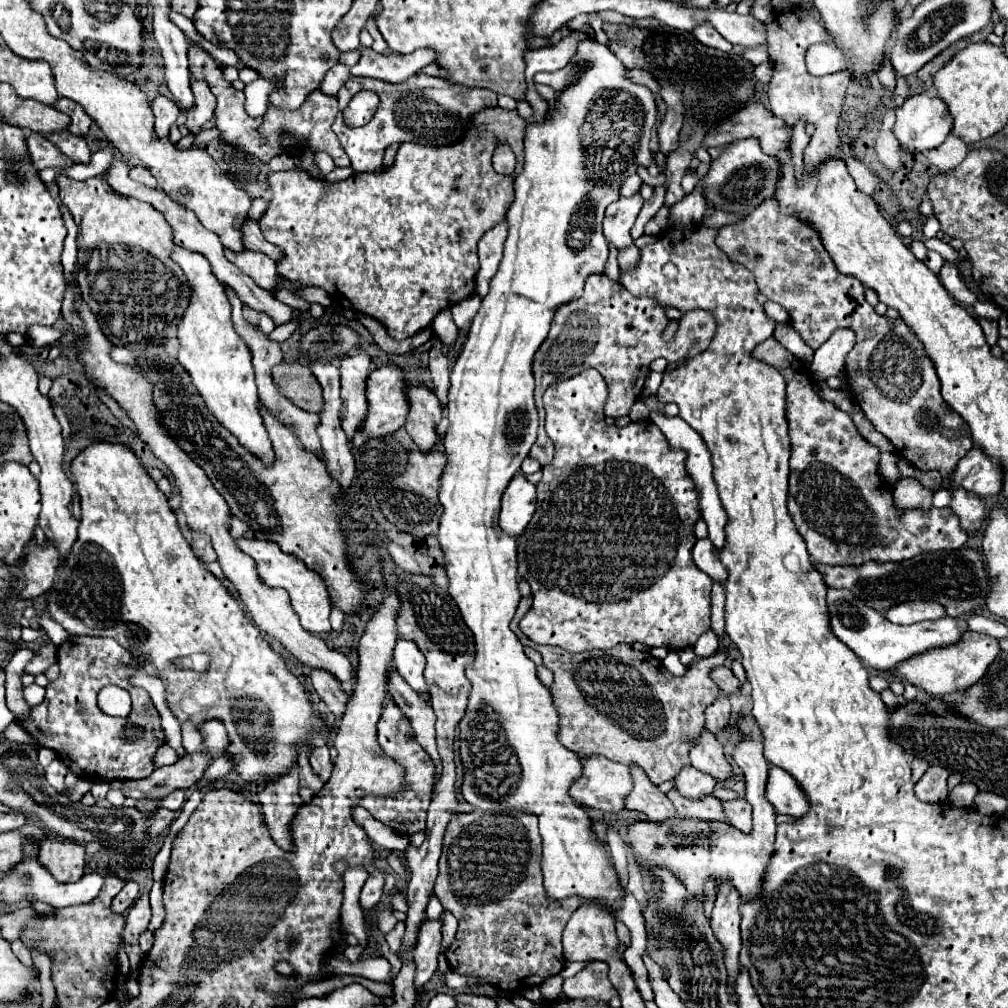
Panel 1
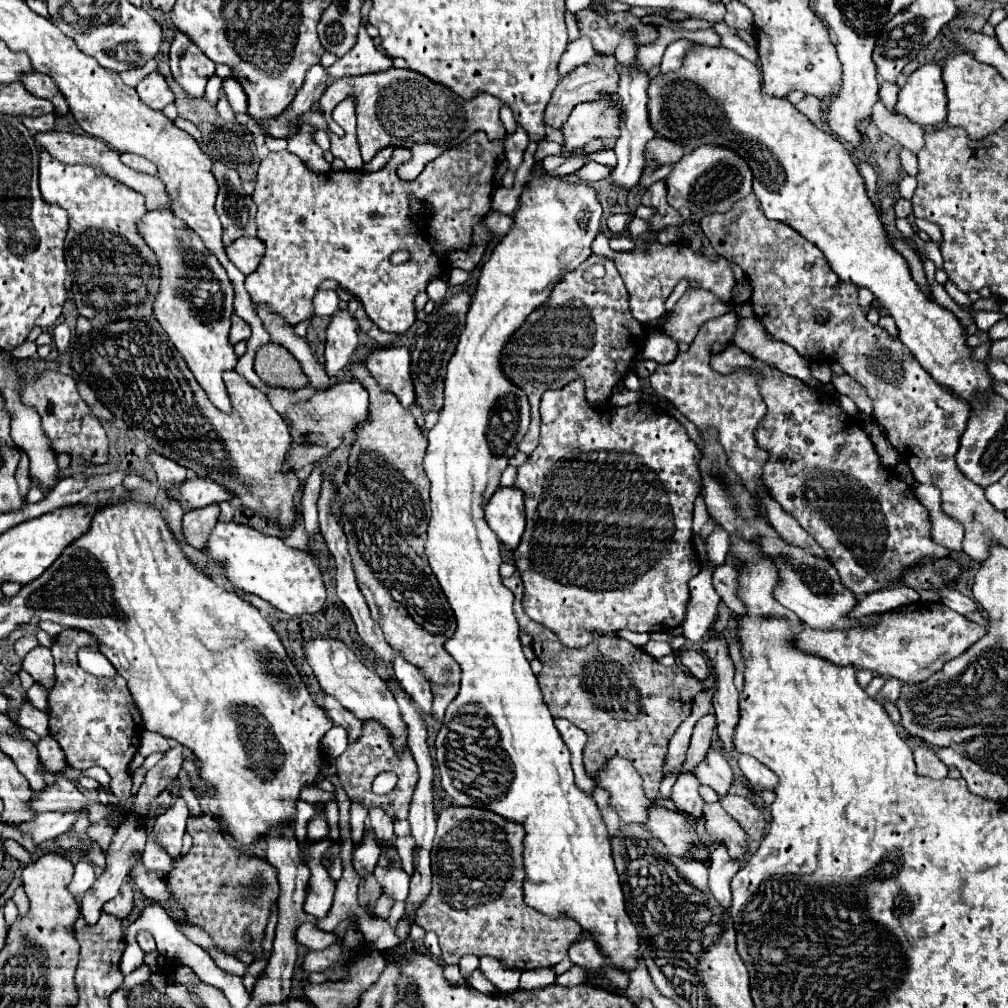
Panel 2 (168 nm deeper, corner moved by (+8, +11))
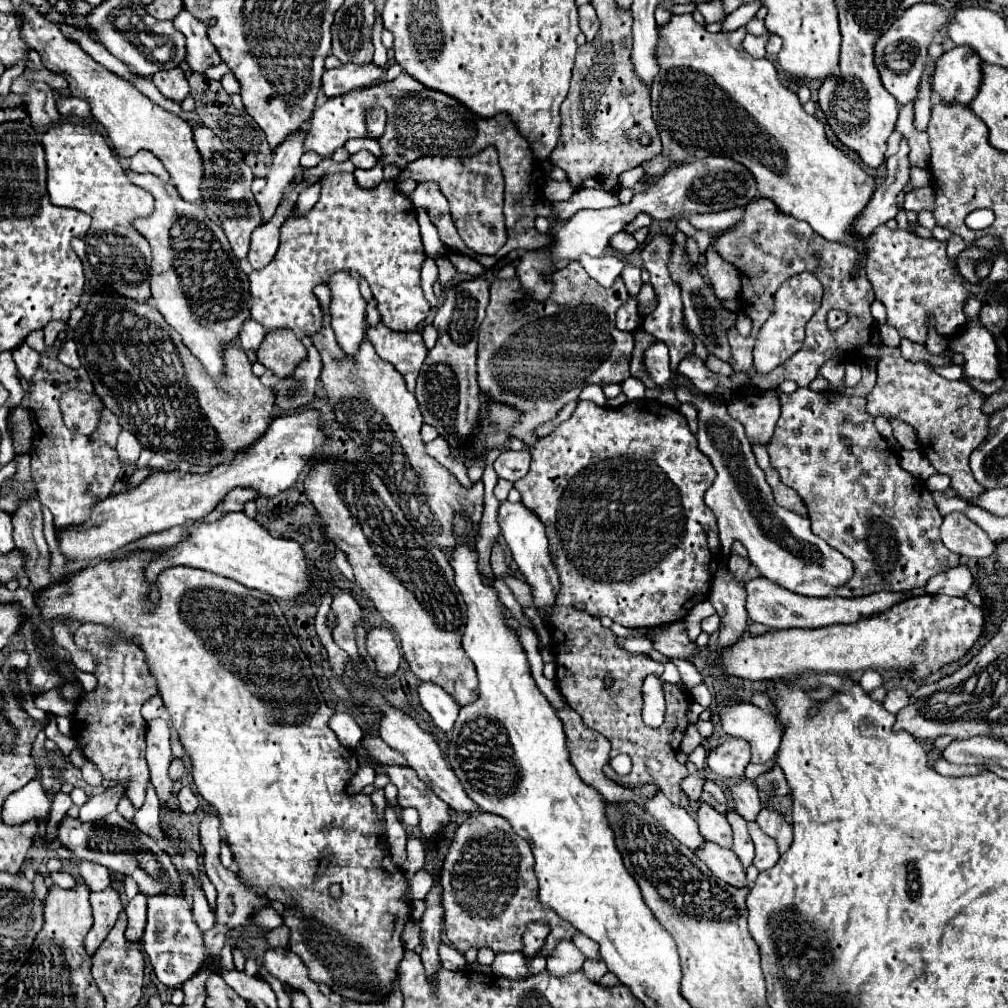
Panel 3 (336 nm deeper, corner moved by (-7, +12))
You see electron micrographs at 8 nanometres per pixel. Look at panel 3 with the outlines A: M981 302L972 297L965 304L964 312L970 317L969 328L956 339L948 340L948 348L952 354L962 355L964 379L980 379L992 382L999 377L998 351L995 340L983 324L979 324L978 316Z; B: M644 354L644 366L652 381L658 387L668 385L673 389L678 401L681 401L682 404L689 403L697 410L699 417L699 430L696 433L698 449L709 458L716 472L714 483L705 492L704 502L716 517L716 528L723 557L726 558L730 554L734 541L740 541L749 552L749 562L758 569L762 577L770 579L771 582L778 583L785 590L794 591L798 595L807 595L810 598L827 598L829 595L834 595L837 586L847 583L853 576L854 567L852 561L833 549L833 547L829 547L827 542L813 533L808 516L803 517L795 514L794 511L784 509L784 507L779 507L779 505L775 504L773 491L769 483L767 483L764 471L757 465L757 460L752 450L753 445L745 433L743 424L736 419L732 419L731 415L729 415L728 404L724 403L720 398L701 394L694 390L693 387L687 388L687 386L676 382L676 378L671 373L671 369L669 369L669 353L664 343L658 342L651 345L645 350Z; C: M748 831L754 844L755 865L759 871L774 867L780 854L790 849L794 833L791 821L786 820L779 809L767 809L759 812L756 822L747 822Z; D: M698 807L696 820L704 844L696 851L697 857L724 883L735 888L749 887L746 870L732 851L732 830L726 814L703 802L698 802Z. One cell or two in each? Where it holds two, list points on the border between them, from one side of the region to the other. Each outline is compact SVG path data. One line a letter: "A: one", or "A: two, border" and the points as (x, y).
A: one
B: one
C: two, border (756, 821), (756, 824), (775, 842), (780, 853)
D: two, border (704, 840), (711, 840), (731, 850)

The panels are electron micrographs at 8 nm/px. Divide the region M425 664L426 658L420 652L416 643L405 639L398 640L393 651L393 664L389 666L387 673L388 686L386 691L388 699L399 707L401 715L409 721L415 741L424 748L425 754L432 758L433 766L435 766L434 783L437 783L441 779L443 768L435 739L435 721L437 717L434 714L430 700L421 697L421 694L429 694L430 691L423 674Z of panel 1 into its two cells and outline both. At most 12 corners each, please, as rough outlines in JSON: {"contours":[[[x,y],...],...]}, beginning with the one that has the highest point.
{"contours":[[[398,640],[393,666],[418,694],[429,694],[426,658],[416,643]],[[387,673],[387,696],[409,721],[415,741],[432,758],[434,783],[442,773],[435,739],[436,714],[402,678]]]}

